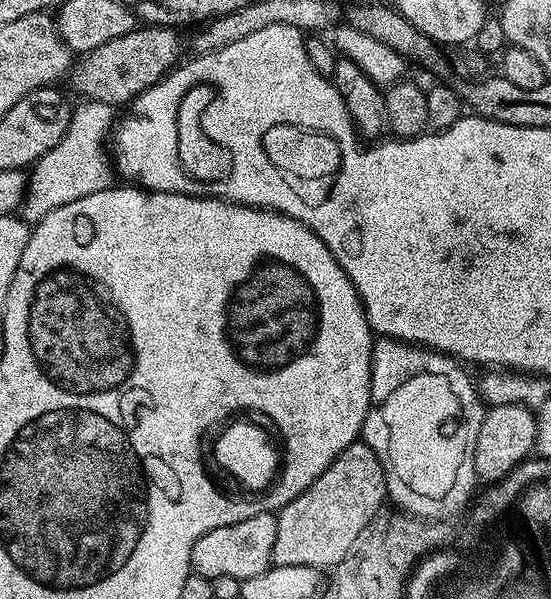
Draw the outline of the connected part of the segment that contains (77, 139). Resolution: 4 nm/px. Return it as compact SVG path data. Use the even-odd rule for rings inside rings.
M86 101L68 117L66 134L62 136L62 142L56 143L56 147L39 158L36 163L34 177L32 173L32 192L25 198L21 206L20 215L28 223L37 223L50 210L72 203L76 199L84 199L84 195L90 195L96 191L102 191L111 186L112 175L107 155L100 150L106 141L106 132L114 121L115 106L105 105L99 101ZM89 150L92 150L88 152ZM78 151L88 152L83 167L70 167L65 165L65 159Z

